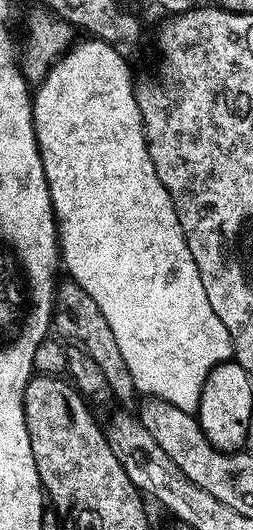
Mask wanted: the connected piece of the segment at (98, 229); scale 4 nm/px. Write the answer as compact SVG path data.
M84 38L84 41L73 43L72 47L53 64L52 69L44 75L35 89L32 101L32 125L36 128L36 141L40 147L42 166L46 170L46 182L52 199L52 213L56 215L56 227L60 241L60 254L63 267L68 267L71 279L77 288L81 288L94 298L98 310L110 322L110 330L114 334L114 342L118 342L118 350L122 350L122 358L126 358L126 367L130 370L130 378L134 378L137 393L145 397L159 400L162 404L176 406L178 410L195 413L200 407L200 395L204 389L206 378L220 364L229 363L233 359L232 339L222 326L222 318L214 314L214 306L210 306L210 298L206 298L206 286L202 286L202 278L198 274L198 266L186 246L186 238L182 234L182 226L178 222L178 214L166 186L156 173L154 162L148 153L148 144L144 140L144 123L140 107L136 101L136 90L132 72L128 69L129 61L116 49L115 44L107 44L95 38Z

